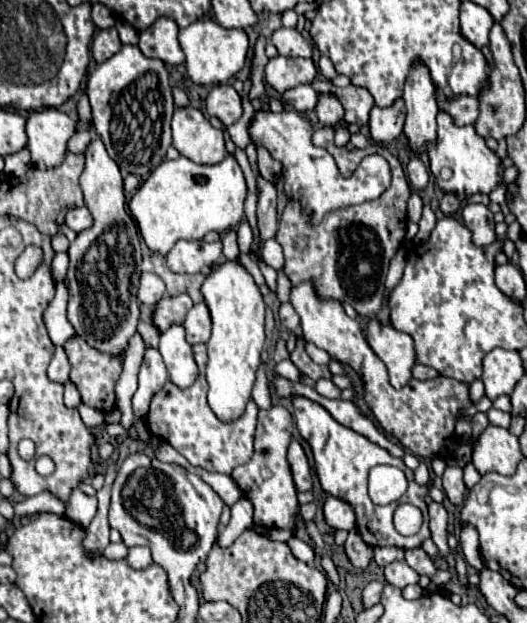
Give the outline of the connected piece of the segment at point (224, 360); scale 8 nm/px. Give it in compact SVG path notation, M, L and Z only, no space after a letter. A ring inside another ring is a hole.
M237 260L223 262L209 272L203 296L213 318L213 334L207 342L209 362L205 368L209 384L207 402L219 420L233 422L245 412L245 404L251 400L255 372L265 346L265 302L251 274Z

